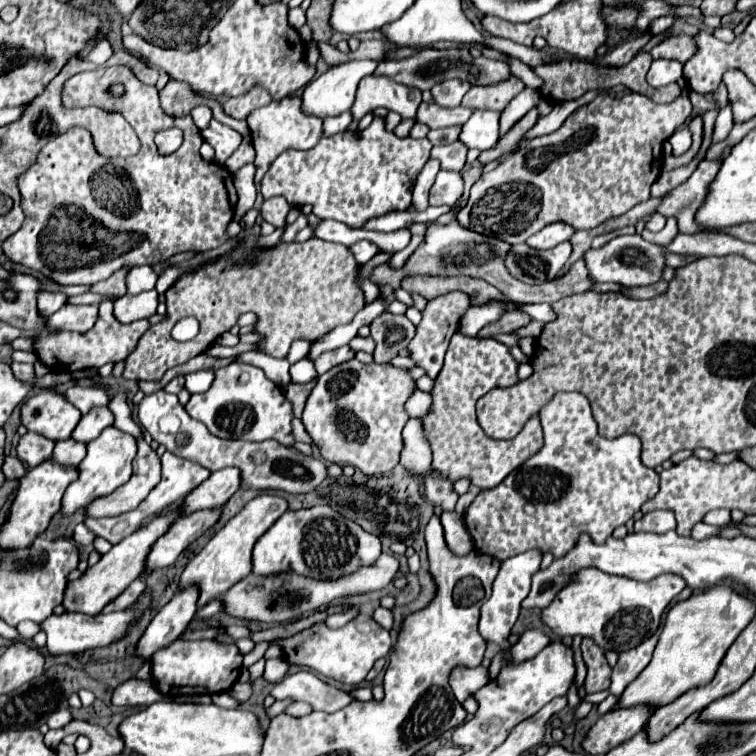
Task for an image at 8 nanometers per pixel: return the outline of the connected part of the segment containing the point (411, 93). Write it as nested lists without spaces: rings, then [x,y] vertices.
[[[372,73],[358,83],[356,99],[350,111],[356,121],[378,107],[396,111],[402,119],[414,119],[420,101],[422,93],[416,87],[404,87],[400,83],[392,83],[392,79],[384,79],[384,75]]]

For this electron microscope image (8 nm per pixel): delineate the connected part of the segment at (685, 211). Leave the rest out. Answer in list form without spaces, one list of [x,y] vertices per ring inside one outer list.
[[[704,159],[686,183],[678,185],[662,199],[658,213],[666,215],[666,217],[674,215],[678,219],[680,233],[698,233],[700,231],[700,227],[694,223],[694,213],[702,205],[708,185],[716,177],[718,169],[720,169],[720,161]]]

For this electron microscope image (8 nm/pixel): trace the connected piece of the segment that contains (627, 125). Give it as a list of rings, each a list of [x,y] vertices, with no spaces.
[[[686,91],[668,105],[658,105],[640,93],[628,93],[622,99],[614,99],[606,93],[598,95],[588,105],[576,109],[558,131],[530,139],[516,153],[504,157],[496,169],[484,173],[472,185],[470,199],[458,213],[457,221],[468,229],[516,245],[554,221],[566,221],[576,229],[590,229],[610,217],[622,215],[650,197],[650,187],[662,171],[662,143],[690,117],[690,113],[692,105]]]

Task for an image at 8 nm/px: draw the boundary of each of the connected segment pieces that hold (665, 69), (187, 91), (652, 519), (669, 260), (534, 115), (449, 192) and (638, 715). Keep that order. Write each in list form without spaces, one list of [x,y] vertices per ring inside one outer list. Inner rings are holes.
[[[654,59],[648,71],[648,83],[652,87],[664,87],[684,77],[684,63],[676,63],[676,59]]]
[[[168,81],[168,85],[160,91],[160,103],[166,115],[184,117],[190,115],[192,107],[198,107],[204,103],[204,97],[194,95],[194,91],[180,81]]]
[[[652,511],[634,523],[634,531],[666,533],[670,529],[676,529],[676,519],[674,519],[672,511]]]
[[[668,251],[668,255],[664,255],[666,265],[668,265],[668,267],[672,267],[672,269],[684,267],[686,263],[692,263],[694,259],[696,259],[696,257],[684,257],[684,255],[676,255],[676,253],[670,253],[670,251]]]
[[[532,109],[532,111],[528,111],[506,135],[502,135],[500,137],[500,141],[494,145],[494,147],[490,147],[488,151],[482,151],[480,153],[480,157],[478,157],[478,161],[480,163],[490,163],[492,159],[496,159],[496,157],[502,157],[504,153],[510,153],[516,145],[518,145],[518,141],[522,139],[522,135],[534,125],[538,121],[538,109]]]
[[[442,169],[430,191],[430,205],[456,205],[464,193],[464,181],[458,171]]]
[[[632,707],[632,709],[616,709],[598,719],[598,723],[588,731],[582,741],[582,749],[588,755],[604,755],[612,747],[632,739],[632,735],[640,733],[644,723],[650,717],[648,707]]]

